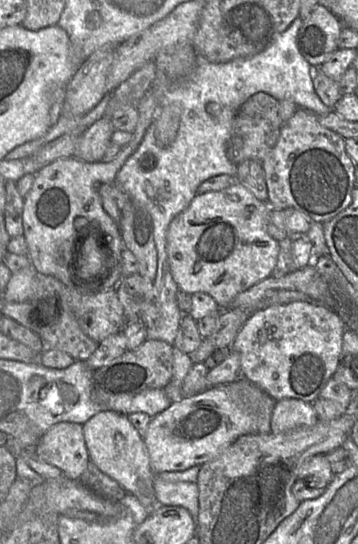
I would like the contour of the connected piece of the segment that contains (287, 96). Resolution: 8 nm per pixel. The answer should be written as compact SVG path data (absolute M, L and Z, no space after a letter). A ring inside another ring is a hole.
M300 16L296 17L267 49L256 55L224 63L212 63L204 59L201 64L196 64L193 73L176 83L163 97L162 107L174 104L181 108L176 139L168 146L159 147L153 121L136 151L126 160L116 176L115 183L127 193L132 202L144 208L153 221L158 254L153 304L157 311L153 326L145 325L146 340L174 343L184 312L177 304L176 294L179 289L170 270L167 231L173 218L190 205L202 182L221 174L236 176L238 165L228 159L226 145L240 106L254 94L264 92L279 101L291 100L299 108L315 115L326 115L334 111L317 95L313 86L314 68L298 48L297 35L302 23ZM210 102L221 106L221 112L216 117L207 112Z

